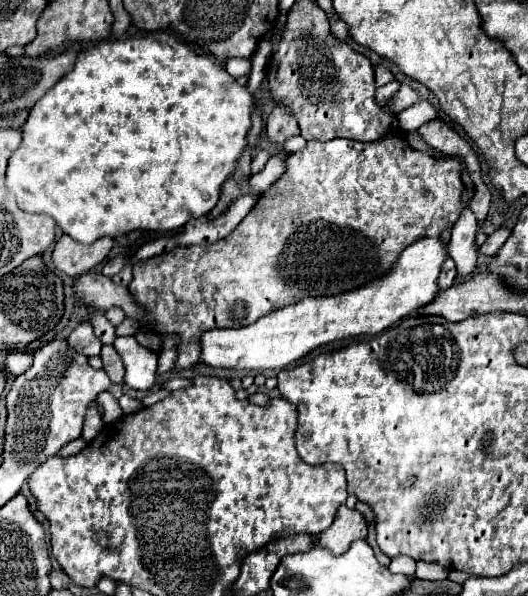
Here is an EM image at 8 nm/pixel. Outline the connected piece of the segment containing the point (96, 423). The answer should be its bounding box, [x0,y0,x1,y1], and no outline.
[81,401,103,443]

